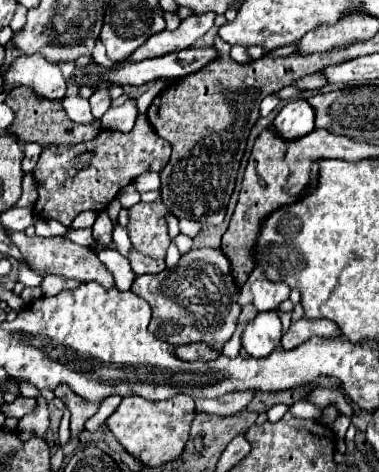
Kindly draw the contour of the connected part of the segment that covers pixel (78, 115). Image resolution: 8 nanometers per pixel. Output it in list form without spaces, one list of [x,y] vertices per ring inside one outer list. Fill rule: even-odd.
[[[68,85],[66,99],[62,101],[62,105],[64,105],[68,117],[70,117],[72,121],[76,121],[76,123],[88,125],[88,123],[94,119],[88,101],[84,101],[84,99],[78,97],[78,87],[74,87],[74,85]]]

